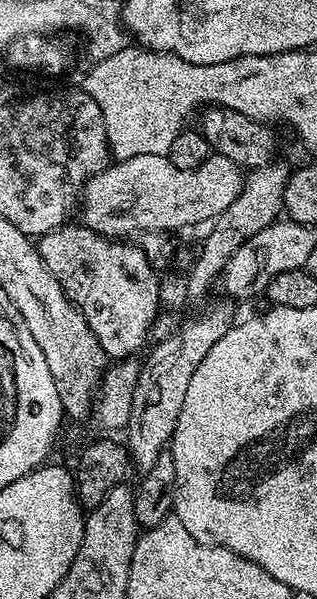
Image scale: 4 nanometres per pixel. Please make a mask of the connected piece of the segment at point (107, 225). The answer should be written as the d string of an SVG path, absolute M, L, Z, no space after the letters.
M137 154L137 158L115 160L108 163L93 178L89 178L81 193L81 223L84 228L92 228L108 238L131 238L140 232L174 233L174 228L187 228L190 224L203 224L214 221L241 194L244 169L239 168L229 158L212 154L197 170L177 170L166 156L157 154Z

